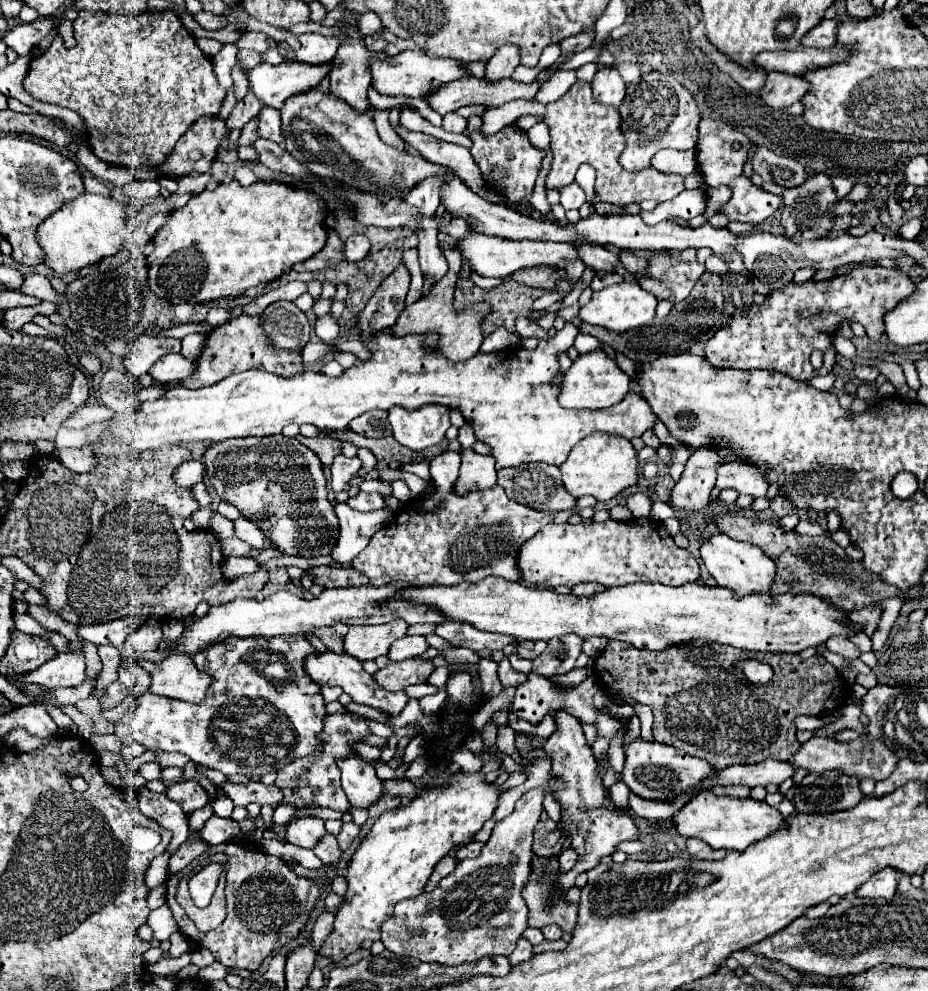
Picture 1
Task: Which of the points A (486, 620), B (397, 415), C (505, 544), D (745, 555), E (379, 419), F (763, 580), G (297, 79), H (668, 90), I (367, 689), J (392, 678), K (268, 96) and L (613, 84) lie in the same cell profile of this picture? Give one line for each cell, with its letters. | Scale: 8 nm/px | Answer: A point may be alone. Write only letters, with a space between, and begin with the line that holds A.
A
B
C
D F
E
G K
H
I
J
L

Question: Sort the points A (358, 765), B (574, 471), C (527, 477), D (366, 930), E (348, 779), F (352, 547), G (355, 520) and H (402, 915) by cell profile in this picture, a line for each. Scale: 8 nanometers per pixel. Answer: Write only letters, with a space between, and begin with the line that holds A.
A E
B
C
D
F G
H

